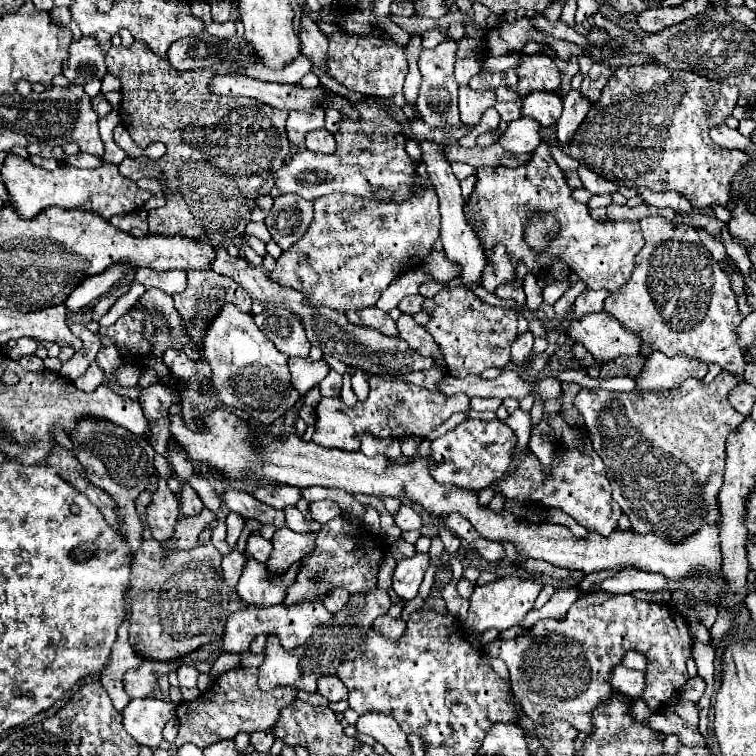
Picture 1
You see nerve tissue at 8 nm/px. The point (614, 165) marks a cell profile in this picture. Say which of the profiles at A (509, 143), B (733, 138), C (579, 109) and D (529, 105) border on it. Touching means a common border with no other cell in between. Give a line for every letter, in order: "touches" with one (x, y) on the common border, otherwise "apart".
A: touches (539, 134)
B: touches (721, 146)
C: touches (574, 131)
D: touches (546, 127)

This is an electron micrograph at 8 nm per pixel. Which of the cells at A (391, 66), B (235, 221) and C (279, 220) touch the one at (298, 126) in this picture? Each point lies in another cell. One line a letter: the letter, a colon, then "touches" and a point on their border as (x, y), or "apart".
A: apart
B: touches (285, 129)
C: apart

